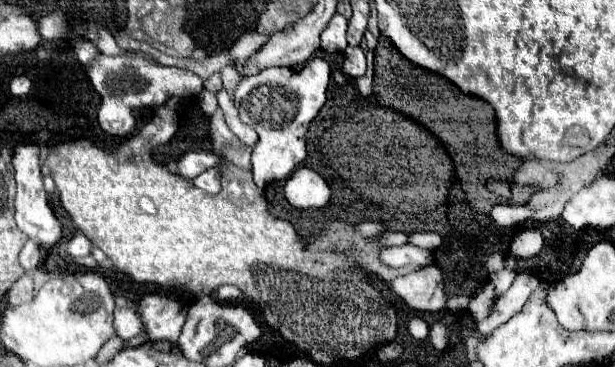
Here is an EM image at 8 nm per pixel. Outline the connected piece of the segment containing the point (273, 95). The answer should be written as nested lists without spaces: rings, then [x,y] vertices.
[[[315,57],[307,61],[301,71],[291,71],[289,67],[267,67],[257,75],[249,75],[239,81],[235,87],[235,107],[239,111],[239,119],[251,125],[259,135],[259,143],[251,153],[251,173],[257,187],[289,177],[291,171],[307,157],[305,133],[327,101],[329,79],[329,63]]]

